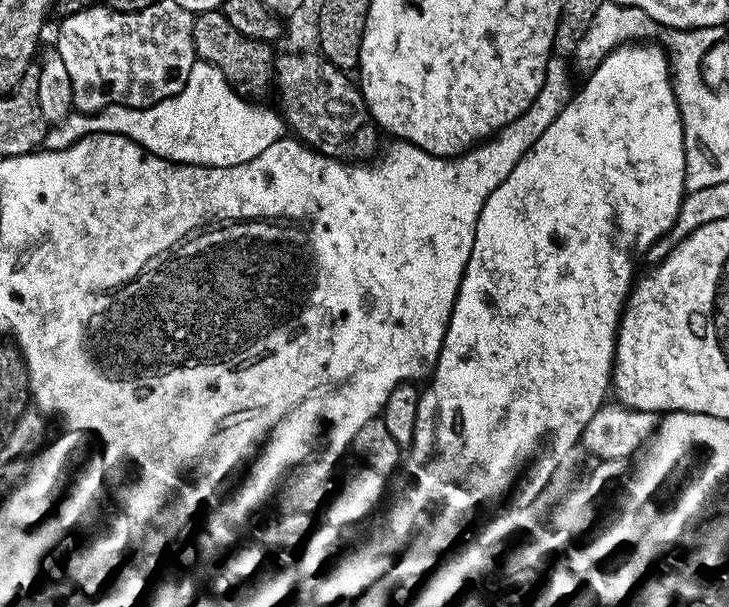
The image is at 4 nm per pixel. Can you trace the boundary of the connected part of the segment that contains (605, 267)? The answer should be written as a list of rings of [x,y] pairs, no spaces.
[[[629,42],[621,44],[619,48],[615,48],[610,55],[602,58],[602,62],[593,72],[587,73],[584,85],[579,85],[578,91],[573,95],[571,102],[562,110],[562,114],[558,114],[558,118],[554,118],[554,122],[550,122],[550,127],[542,134],[542,138],[538,138],[538,142],[534,142],[534,146],[530,146],[530,150],[518,162],[518,166],[514,166],[514,170],[510,170],[510,174],[498,186],[498,190],[494,190],[494,194],[490,194],[490,198],[486,198],[486,202],[482,206],[482,214],[478,214],[478,226],[474,234],[474,246],[470,250],[470,258],[466,262],[466,270],[464,277],[460,283],[460,289],[456,295],[456,305],[452,311],[452,317],[448,323],[446,330],[446,338],[442,342],[442,350],[438,354],[438,362],[436,367],[430,373],[430,379],[427,381],[428,389],[425,387],[420,394],[418,402],[418,418],[416,419],[416,429],[414,430],[414,438],[412,446],[406,456],[406,468],[408,464],[408,472],[412,475],[412,493],[407,493],[406,504],[410,509],[411,515],[416,516],[416,524],[424,531],[427,547],[435,550],[437,553],[448,552],[455,544],[460,544],[463,540],[473,540],[476,544],[481,544],[484,548],[492,548],[495,544],[500,544],[503,540],[508,540],[520,528],[520,523],[528,516],[528,511],[536,504],[536,499],[543,494],[548,488],[548,483],[557,479],[558,473],[565,467],[566,461],[573,455],[572,447],[580,444],[580,435],[582,430],[586,430],[586,422],[590,422],[590,418],[594,418],[594,414],[598,414],[598,410],[606,402],[604,395],[609,395],[610,385],[612,382],[612,365],[616,359],[616,331],[620,329],[620,314],[624,311],[624,302],[628,299],[630,289],[634,284],[634,275],[632,276],[632,251],[636,248],[636,240],[640,240],[641,249],[647,250],[661,240],[669,230],[672,229],[674,218],[678,218],[678,210],[680,204],[684,201],[684,175],[686,174],[686,150],[684,149],[684,131],[682,130],[682,118],[680,117],[680,107],[676,101],[676,95],[672,89],[672,69],[670,67],[670,57],[663,47],[656,42]]]

